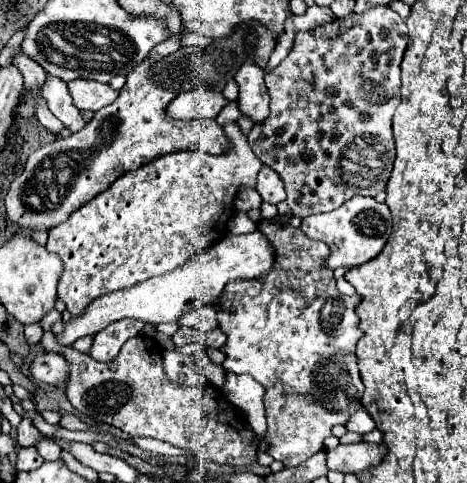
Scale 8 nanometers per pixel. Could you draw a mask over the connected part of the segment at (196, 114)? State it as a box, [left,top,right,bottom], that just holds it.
[167,86,227,122]

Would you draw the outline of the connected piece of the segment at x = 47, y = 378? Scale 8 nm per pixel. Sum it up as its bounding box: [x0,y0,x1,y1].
[29,354,69,386]

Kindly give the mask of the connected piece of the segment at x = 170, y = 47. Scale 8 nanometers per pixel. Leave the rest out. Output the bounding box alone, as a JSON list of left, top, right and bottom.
[148,32,184,60]

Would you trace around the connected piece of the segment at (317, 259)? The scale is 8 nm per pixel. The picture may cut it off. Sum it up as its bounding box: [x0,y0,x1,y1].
[215,220,363,466]

